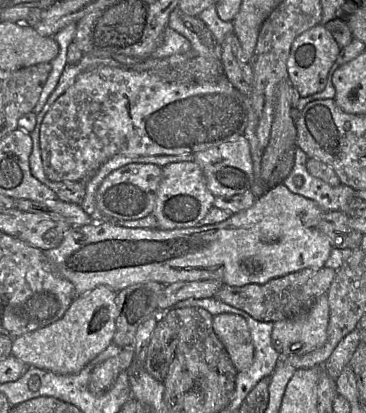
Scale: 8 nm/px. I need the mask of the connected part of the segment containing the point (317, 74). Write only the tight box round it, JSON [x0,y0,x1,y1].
[286,23,341,96]

